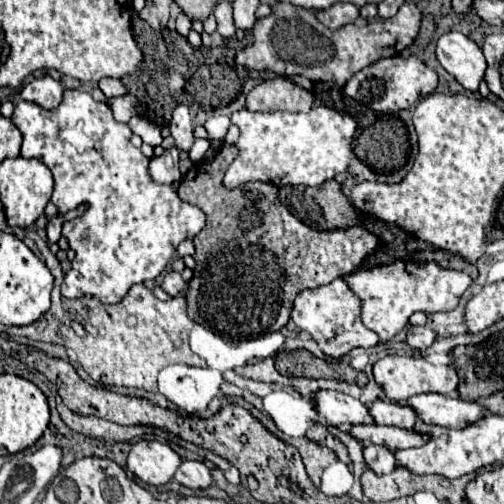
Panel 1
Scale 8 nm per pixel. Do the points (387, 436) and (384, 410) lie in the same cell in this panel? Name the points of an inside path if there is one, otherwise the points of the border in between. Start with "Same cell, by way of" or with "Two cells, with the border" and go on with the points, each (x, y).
Two cells, with the border (375, 424), (384, 426), (395, 426), (400, 427), (401, 429), (414, 428)

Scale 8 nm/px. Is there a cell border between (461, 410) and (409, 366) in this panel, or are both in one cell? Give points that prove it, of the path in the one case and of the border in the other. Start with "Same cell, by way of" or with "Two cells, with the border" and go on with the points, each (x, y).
Two cells, with the border (407, 403), (411, 397), (423, 393), (440, 393), (443, 395), (451, 396)

